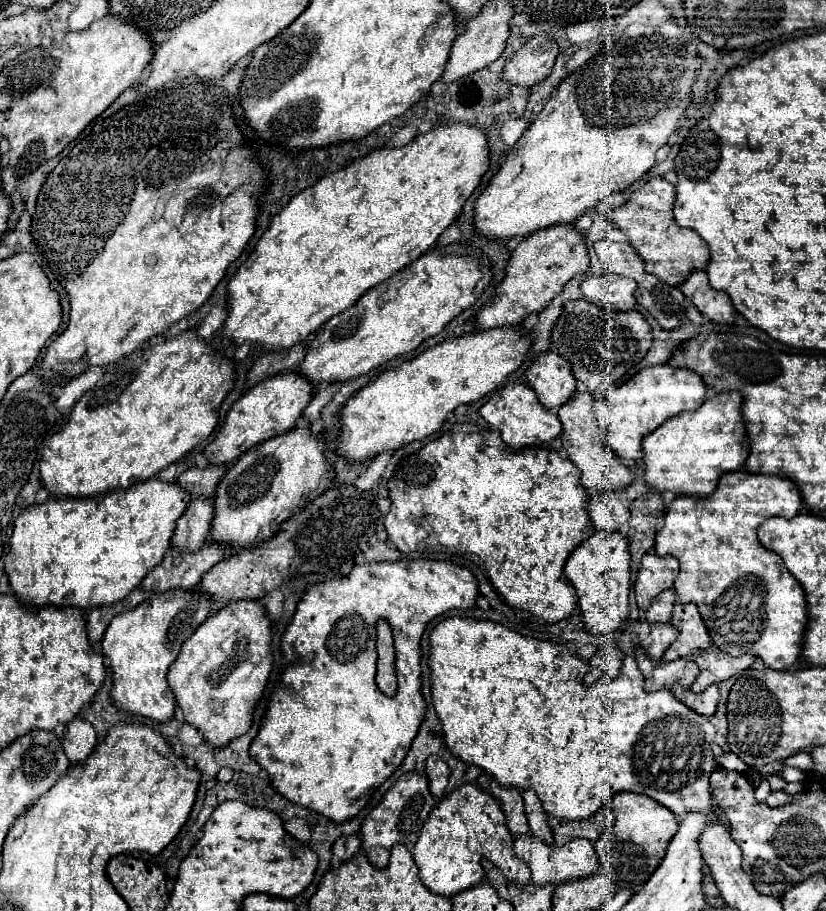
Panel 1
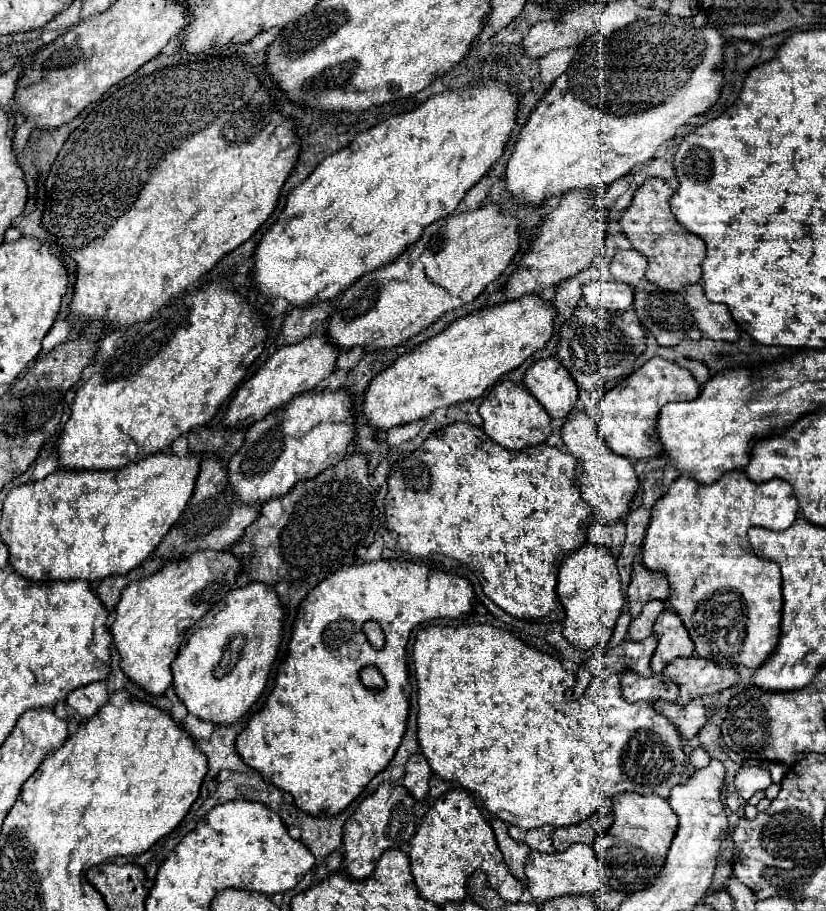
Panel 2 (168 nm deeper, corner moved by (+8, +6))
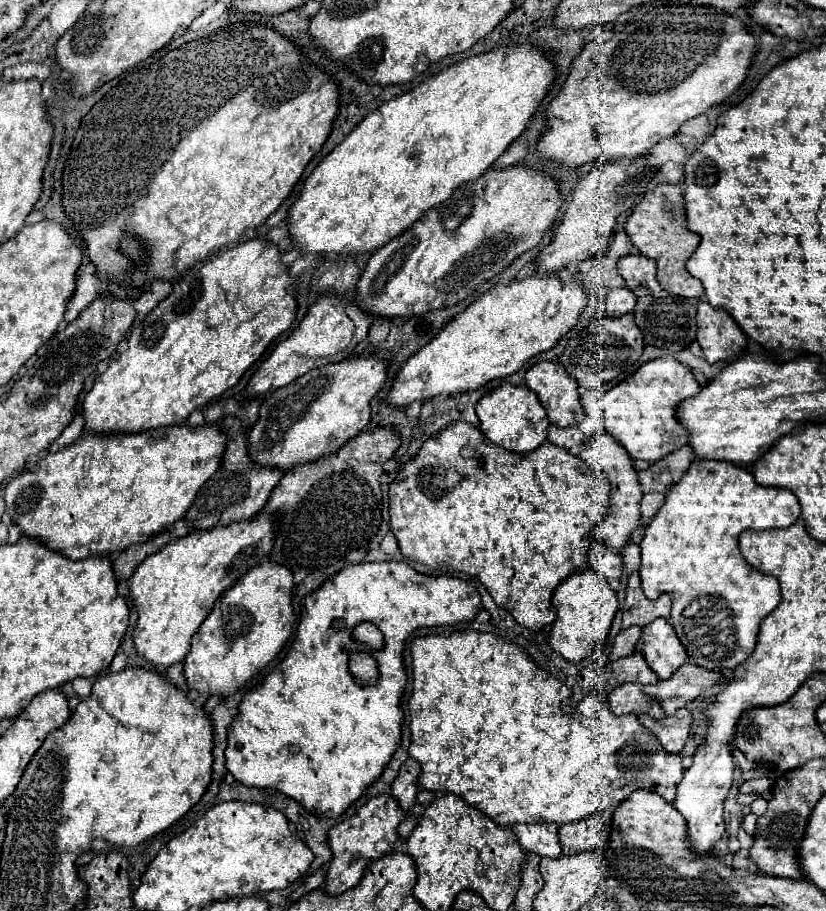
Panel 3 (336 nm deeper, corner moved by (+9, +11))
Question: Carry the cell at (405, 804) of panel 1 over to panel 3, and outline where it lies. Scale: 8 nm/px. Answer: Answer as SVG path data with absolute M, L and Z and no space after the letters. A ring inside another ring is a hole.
M379 794L371 798L367 804L363 804L355 816L333 826L329 830L329 846L333 850L333 860L327 870L325 892L339 894L359 884L359 880L365 874L365 868L393 850L393 844L399 840L397 828L403 820L405 820L405 812L399 806L399 802L389 794Z

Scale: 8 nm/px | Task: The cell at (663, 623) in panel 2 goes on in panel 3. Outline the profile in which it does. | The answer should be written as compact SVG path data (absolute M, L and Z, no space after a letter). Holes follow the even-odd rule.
M665 618L653 620L643 628L635 650L643 652L649 668L663 680L689 660L683 644L677 640L671 624Z

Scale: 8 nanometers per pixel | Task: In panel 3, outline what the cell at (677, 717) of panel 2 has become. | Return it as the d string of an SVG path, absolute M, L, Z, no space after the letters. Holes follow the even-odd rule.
M681 708L673 716L665 716L661 720L655 720L649 714L645 714L639 720L643 726L651 728L651 732L655 732L655 736L659 736L659 742L663 744L663 748L667 748L667 752L681 754L685 740L689 736L691 724L693 724L693 714L691 714L691 710Z

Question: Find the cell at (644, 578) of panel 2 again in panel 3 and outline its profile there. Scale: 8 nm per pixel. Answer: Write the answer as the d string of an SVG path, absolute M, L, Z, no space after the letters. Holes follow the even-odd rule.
M633 572L627 580L627 596L625 596L625 614L623 628L629 626L645 626L655 618L669 618L671 612L671 596L661 594L655 600L649 600L641 590L639 572Z

